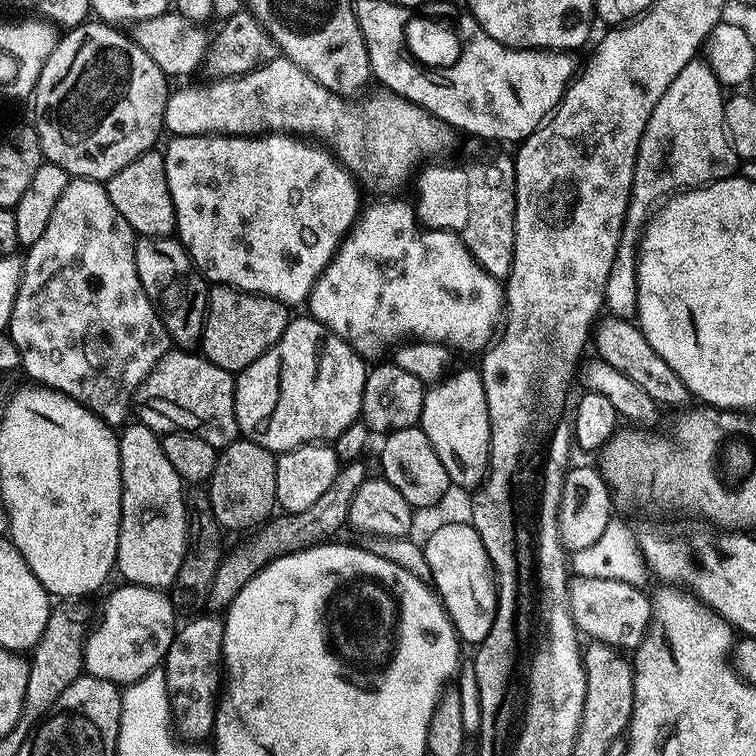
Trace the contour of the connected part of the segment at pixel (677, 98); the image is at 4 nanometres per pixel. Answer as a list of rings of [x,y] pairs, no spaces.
[[[700,58],[682,66],[678,78],[674,78],[674,82],[666,86],[666,94],[658,98],[658,106],[654,106],[638,146],[632,191],[620,235],[618,256],[621,261],[635,257],[642,229],[661,198],[737,175],[738,157],[724,131],[725,99],[718,78]]]

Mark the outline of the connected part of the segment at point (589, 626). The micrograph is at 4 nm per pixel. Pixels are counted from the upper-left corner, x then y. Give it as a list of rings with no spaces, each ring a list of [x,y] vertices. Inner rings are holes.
[[[582,577],[571,581],[568,610],[577,629],[585,637],[592,636],[588,638],[617,650],[635,650],[648,629],[648,622],[652,617],[652,600],[624,578],[611,580]]]

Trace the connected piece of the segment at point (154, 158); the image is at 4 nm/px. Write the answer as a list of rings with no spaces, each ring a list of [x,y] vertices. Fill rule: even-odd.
[[[161,151],[144,152],[112,176],[106,187],[115,209],[130,222],[137,235],[169,237],[175,231],[176,215],[169,184],[166,182],[164,155]]]

